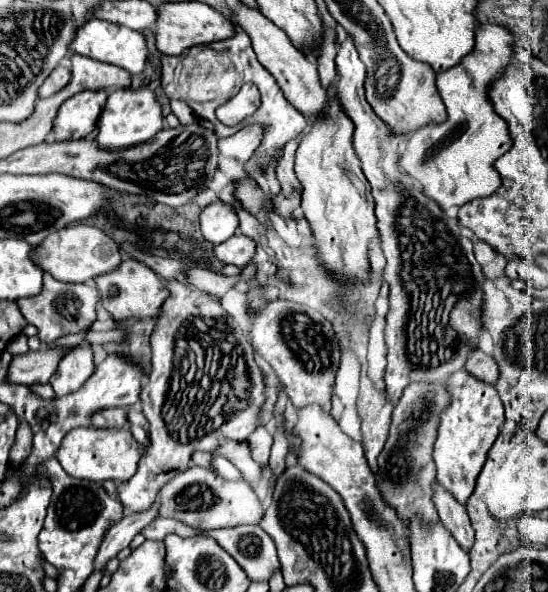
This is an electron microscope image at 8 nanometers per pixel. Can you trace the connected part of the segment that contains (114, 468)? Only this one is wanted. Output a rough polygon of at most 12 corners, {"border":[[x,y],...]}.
{"border":[[129,427],[71,429],[55,453],[79,479],[125,481],[137,471]]}

